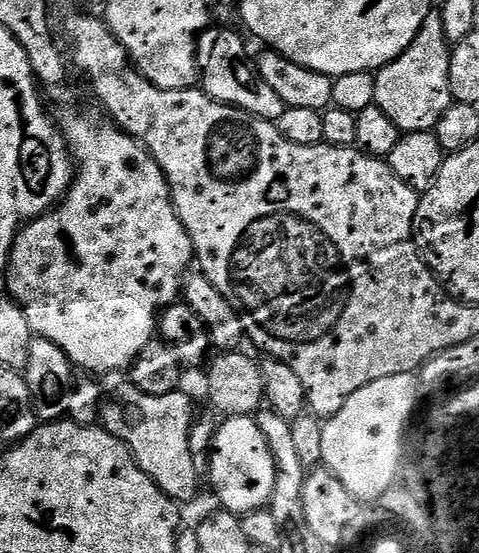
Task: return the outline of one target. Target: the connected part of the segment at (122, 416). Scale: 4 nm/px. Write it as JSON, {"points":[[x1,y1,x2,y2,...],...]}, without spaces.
{"points":[[124,384,117,387,112,394,110,391,99,408,99,422,103,429,110,434,116,434,131,449,135,463,154,480,157,488,161,488,161,492,165,492,172,500,180,504,191,502,198,496,199,482,201,482,201,476,193,466,193,457,190,452,190,432,197,410,191,407,190,396,183,393,182,389,177,389,165,396,149,396,136,386]]}

